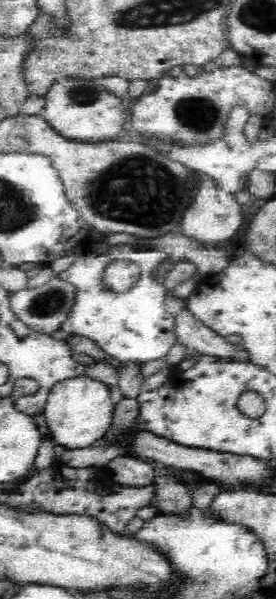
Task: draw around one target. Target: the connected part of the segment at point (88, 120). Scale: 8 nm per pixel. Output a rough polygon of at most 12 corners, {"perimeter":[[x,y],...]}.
{"perimeter":[[60,76],[41,116],[66,138],[120,137],[120,99],[98,80]]}

